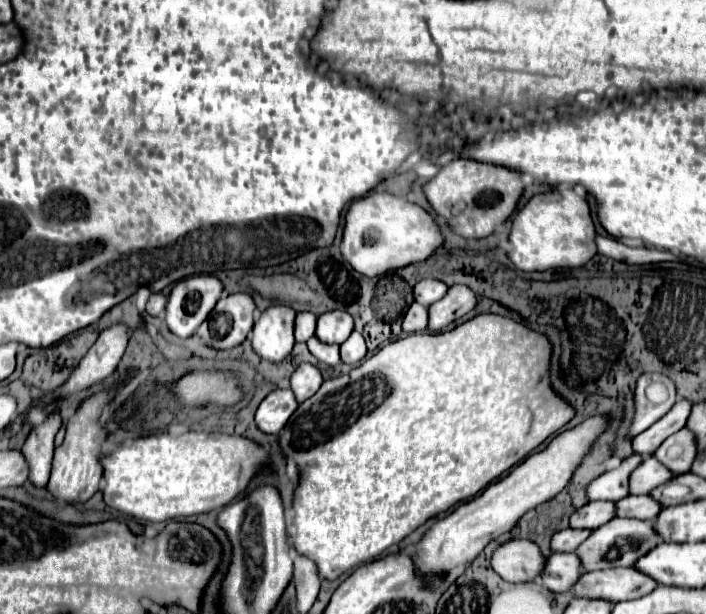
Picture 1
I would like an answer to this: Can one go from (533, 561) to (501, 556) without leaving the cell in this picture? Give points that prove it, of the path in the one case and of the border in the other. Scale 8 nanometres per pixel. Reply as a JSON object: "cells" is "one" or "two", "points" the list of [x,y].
{"cells":"one","points":[[515,559]]}

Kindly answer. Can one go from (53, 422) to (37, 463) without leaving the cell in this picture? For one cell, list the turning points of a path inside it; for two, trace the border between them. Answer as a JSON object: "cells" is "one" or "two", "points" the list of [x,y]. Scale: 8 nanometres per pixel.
{"cells":"one","points":[[48,445]]}

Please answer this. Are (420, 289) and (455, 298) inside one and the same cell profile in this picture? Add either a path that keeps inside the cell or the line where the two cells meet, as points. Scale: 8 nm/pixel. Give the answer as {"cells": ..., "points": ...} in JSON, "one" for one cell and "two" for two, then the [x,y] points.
{"cells":"two","points":[[428,308],[432,303],[440,301],[448,293],[449,287]]}

